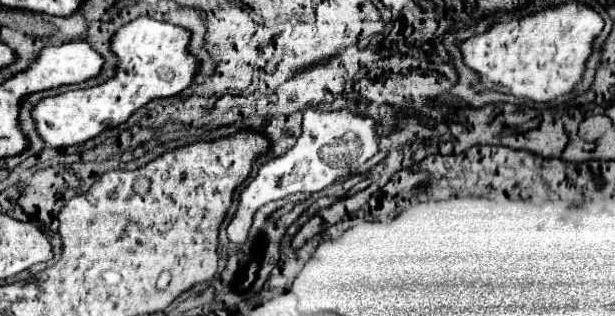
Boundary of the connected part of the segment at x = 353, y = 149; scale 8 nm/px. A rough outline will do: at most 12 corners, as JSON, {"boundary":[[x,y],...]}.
{"boundary":[[303,111],[293,149],[265,161],[227,225],[255,211],[315,193],[377,153],[373,119]]}

